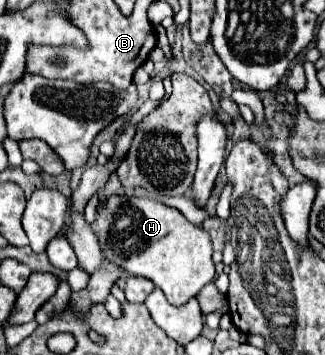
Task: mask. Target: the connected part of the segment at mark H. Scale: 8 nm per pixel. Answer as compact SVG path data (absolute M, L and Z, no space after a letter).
M109 197L95 217L95 233L103 255L129 275L151 279L175 307L193 299L215 277L209 233L189 223L183 213L149 197Z

